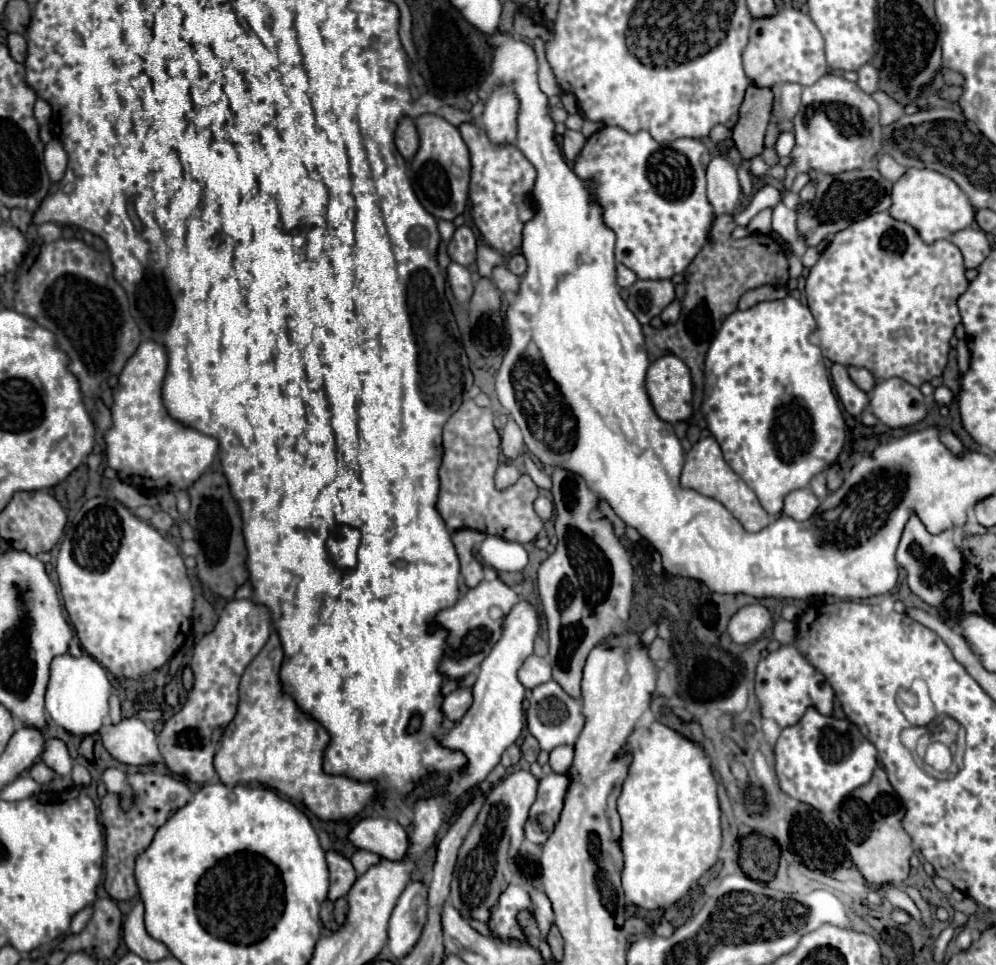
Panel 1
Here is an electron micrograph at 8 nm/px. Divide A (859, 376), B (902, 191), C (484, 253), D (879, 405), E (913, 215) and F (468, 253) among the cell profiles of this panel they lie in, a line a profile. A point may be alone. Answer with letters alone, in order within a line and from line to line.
A
B E
C
D
F

